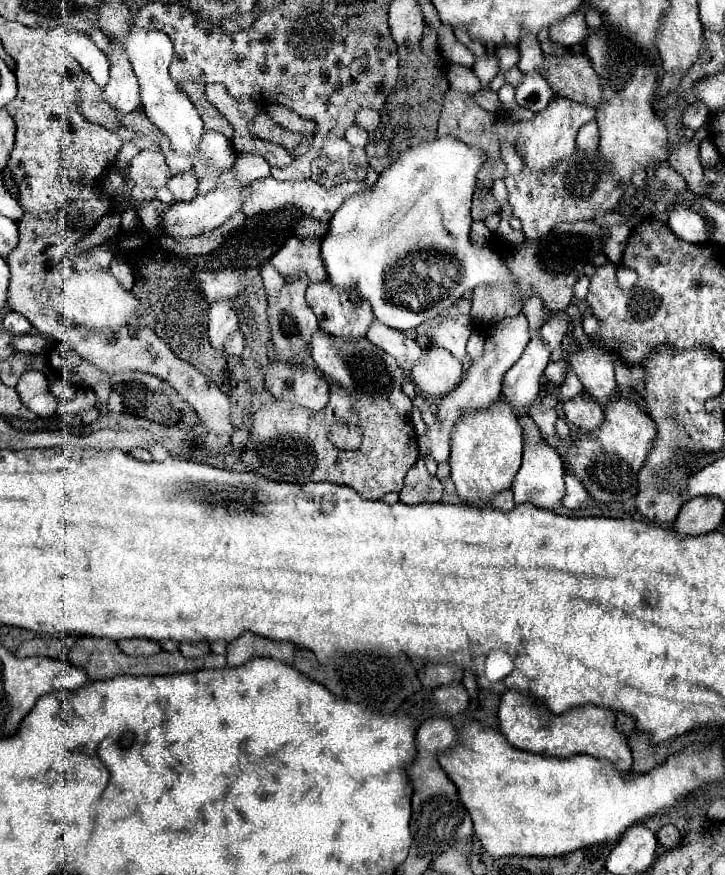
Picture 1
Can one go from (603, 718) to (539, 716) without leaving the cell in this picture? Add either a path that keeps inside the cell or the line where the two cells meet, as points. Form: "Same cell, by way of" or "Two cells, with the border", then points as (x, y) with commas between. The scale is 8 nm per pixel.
Same cell, by way of (543, 718)

